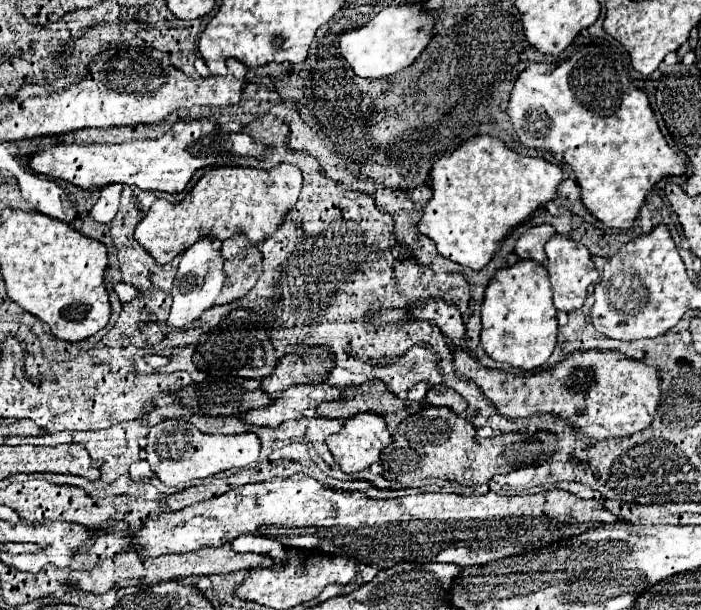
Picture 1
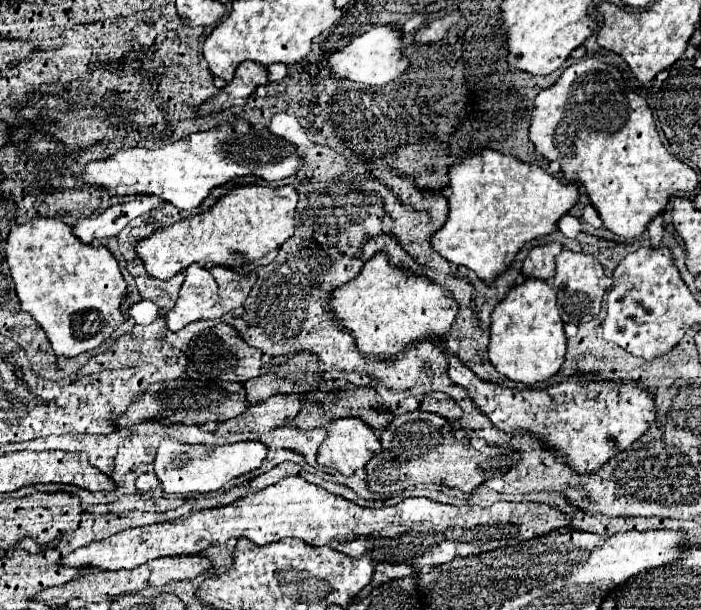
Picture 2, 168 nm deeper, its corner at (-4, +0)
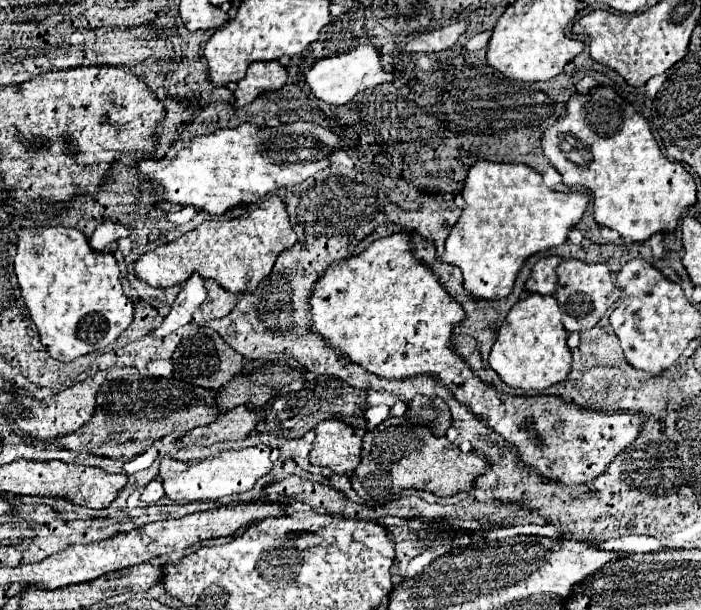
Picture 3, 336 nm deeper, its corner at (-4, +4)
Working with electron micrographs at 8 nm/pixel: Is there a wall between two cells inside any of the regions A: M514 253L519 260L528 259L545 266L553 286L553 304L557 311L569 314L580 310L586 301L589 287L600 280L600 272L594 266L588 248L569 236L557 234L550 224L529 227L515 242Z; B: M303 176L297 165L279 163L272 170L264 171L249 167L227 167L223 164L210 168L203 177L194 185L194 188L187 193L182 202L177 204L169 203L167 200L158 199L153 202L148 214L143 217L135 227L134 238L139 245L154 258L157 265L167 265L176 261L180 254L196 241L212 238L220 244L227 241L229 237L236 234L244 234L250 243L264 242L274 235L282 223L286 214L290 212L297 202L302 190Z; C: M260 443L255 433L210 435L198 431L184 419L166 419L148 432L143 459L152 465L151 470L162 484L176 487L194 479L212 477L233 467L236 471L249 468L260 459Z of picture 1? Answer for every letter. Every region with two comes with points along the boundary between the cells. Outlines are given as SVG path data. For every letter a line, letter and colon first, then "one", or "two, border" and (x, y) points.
A: two, border (556, 234), (544, 245), (545, 265)
B: one
C: one

